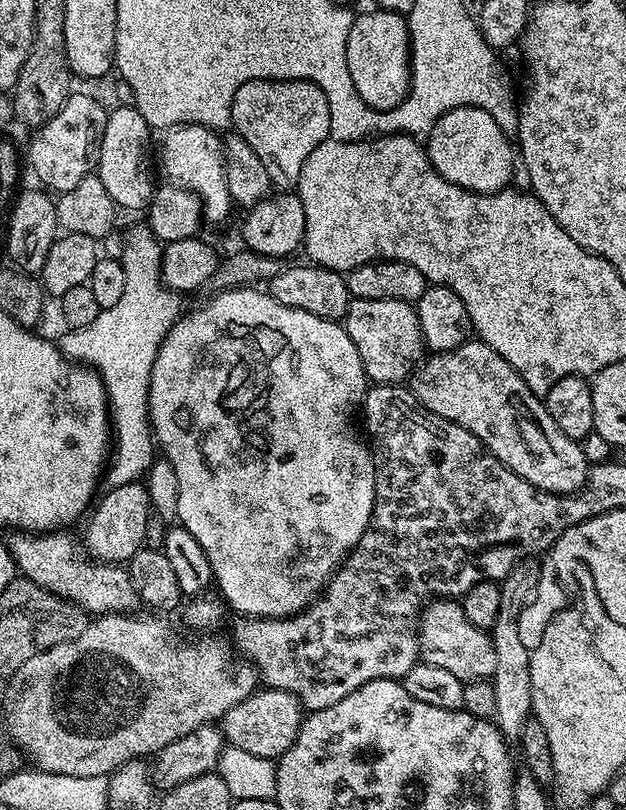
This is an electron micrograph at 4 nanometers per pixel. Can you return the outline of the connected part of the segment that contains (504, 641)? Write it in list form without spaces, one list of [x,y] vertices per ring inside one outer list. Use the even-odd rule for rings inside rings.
[[[529,558],[520,561],[516,569],[505,578],[499,581],[502,603],[498,610],[498,622],[490,629],[494,654],[498,666],[490,677],[494,686],[495,709],[494,723],[504,739],[509,742],[519,741],[522,734],[522,726],[532,716],[532,687],[530,686],[530,658],[531,652],[522,646],[522,638],[518,638],[518,618],[522,610],[530,602],[534,590],[538,586],[540,577],[540,564],[535,559]]]

